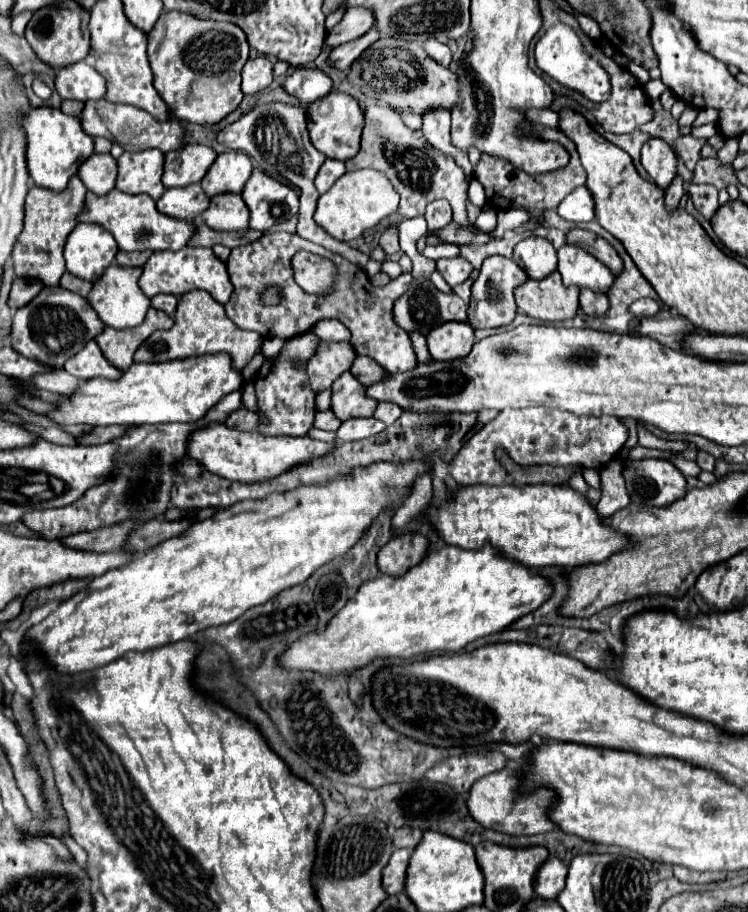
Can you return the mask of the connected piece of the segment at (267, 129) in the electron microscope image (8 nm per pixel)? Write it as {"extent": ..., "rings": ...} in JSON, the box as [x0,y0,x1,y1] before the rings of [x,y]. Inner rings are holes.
{"extent":[218,102,368,268],"rings":[[[280,102],[256,106],[252,112],[244,114],[234,124],[228,124],[226,128],[222,128],[218,134],[218,142],[222,146],[226,146],[228,150],[238,150],[238,152],[248,154],[250,158],[254,158],[254,162],[258,164],[258,168],[262,172],[266,172],[272,178],[284,178],[284,180],[288,180],[288,184],[292,184],[298,190],[300,212],[298,212],[296,234],[300,238],[310,240],[314,244],[320,244],[320,246],[344,256],[346,260],[350,260],[362,268],[366,266],[366,262],[368,262],[366,254],[352,248],[350,244],[334,240],[332,236],[328,236],[328,232],[324,232],[324,228],[320,228],[312,220],[312,214],[316,210],[316,202],[320,198],[320,194],[314,188],[314,178],[316,178],[322,162],[326,160],[326,156],[322,152],[318,152],[310,142],[310,136],[306,130],[306,110],[304,108],[296,108],[296,106],[288,106],[288,104],[280,104]]]}

